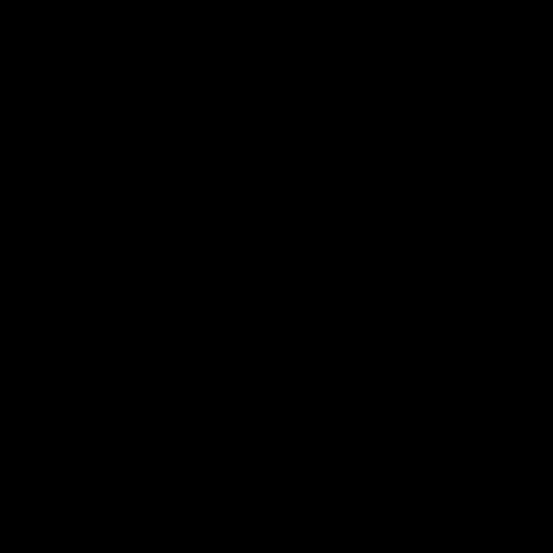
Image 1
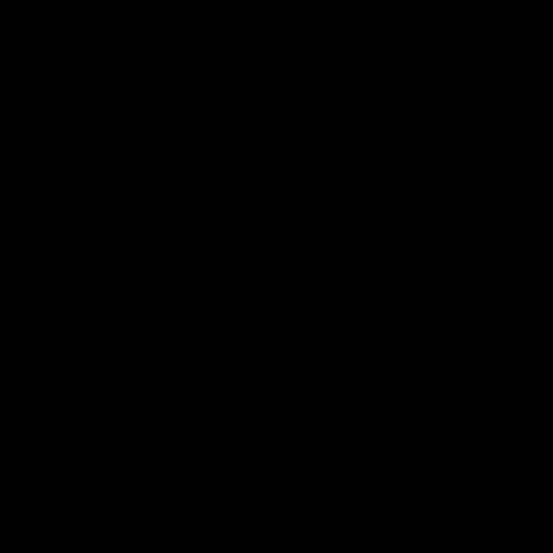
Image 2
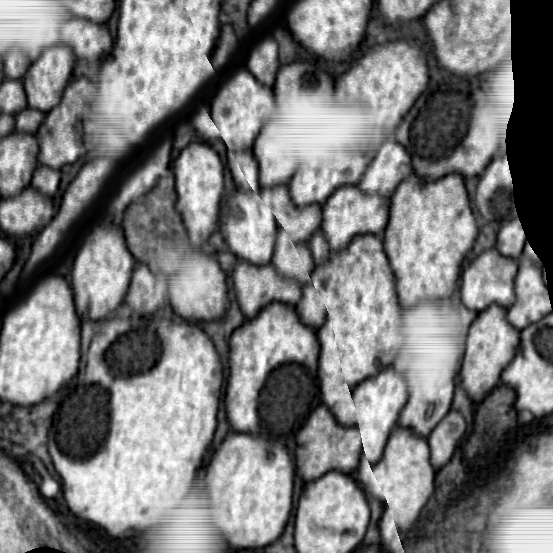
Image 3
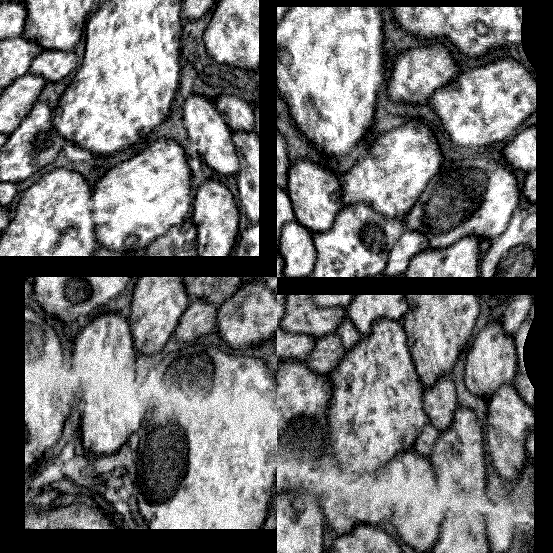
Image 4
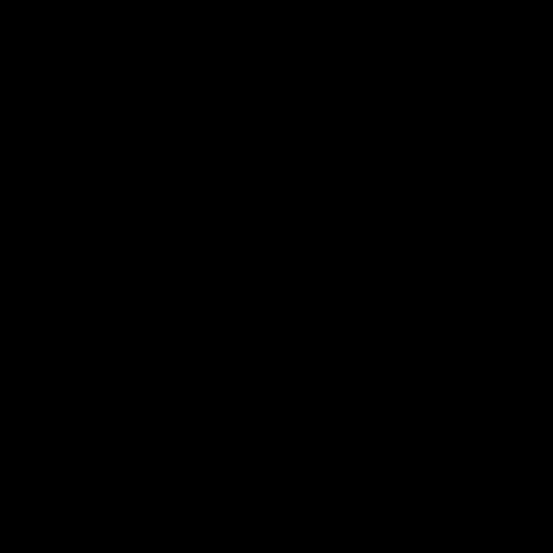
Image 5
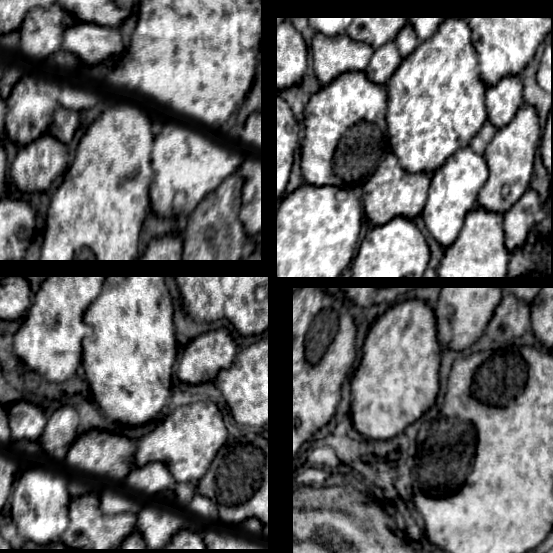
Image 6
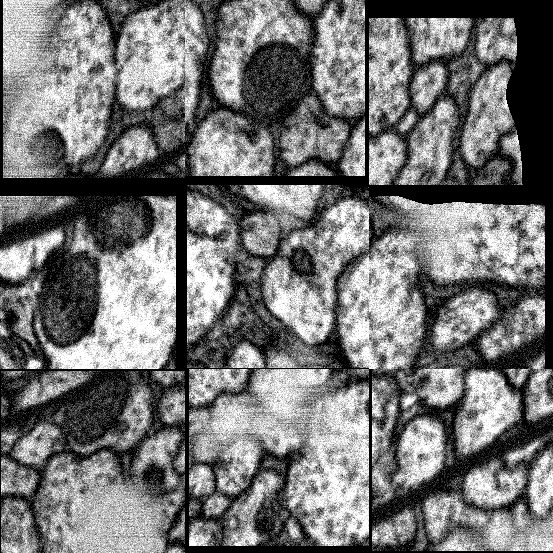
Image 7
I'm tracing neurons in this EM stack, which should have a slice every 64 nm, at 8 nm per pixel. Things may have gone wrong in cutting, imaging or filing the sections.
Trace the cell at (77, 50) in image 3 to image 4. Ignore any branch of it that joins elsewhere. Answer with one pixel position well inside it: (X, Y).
(56, 66)

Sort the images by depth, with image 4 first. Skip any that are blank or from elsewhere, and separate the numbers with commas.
4, 6, 3, 7

